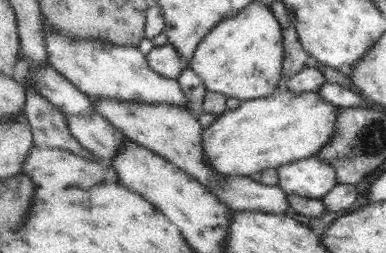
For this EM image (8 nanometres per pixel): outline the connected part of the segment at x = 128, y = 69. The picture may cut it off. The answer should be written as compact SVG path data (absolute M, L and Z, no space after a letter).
M44 22L44 37L50 66L64 75L78 90L89 97L110 98L116 102L162 102L188 111L188 99L176 79L166 78L154 71L138 47L117 46L111 43L74 41L58 34Z

